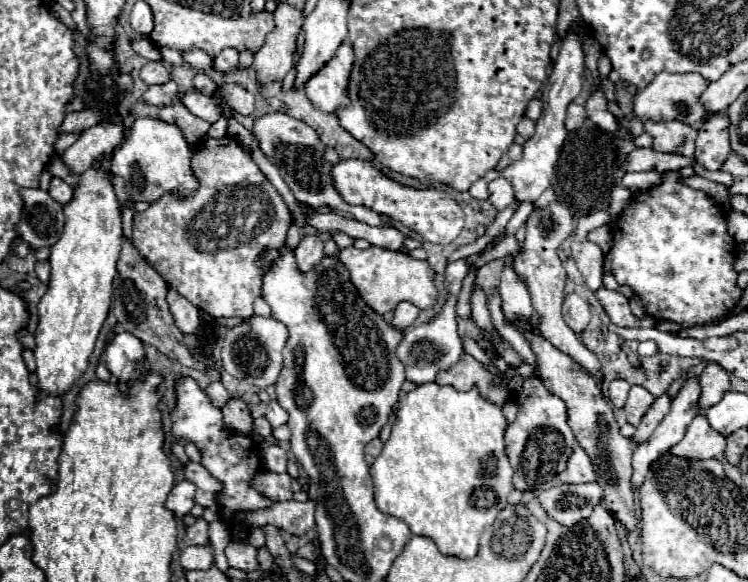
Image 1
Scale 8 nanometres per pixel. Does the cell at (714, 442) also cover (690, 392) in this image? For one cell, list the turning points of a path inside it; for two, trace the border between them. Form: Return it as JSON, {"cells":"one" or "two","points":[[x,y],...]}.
{"cells":"two","points":[[669,452],[673,445],[676,445],[683,439],[691,421],[702,413]]}

